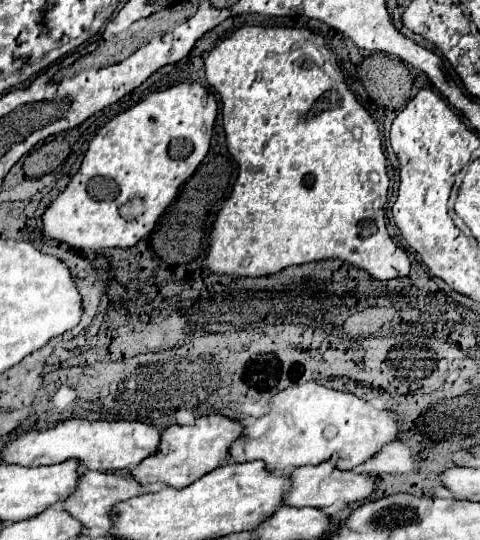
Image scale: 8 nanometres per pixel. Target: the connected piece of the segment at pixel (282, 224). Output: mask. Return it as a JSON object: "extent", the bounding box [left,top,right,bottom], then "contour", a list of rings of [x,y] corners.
{"extent":[201,26,409,280],"contour":[[[243,26],[231,36],[223,38],[207,56],[205,60],[205,76],[207,84],[219,94],[221,98],[221,114],[223,114],[223,128],[227,140],[227,152],[239,164],[237,180],[231,188],[231,194],[225,198],[215,222],[209,230],[209,246],[201,262],[201,270],[209,274],[233,274],[233,276],[267,276],[277,274],[279,270],[295,264],[315,262],[315,260],[329,260],[339,258],[351,266],[361,266],[377,280],[391,280],[397,276],[409,274],[409,256],[403,248],[399,248],[385,224],[385,202],[389,190],[389,176],[385,170],[385,154],[381,148],[381,136],[377,124],[369,116],[369,112],[359,104],[355,94],[347,88],[345,78],[331,58],[331,50],[325,46],[323,36],[309,32],[307,28],[287,28],[287,26]]]}

